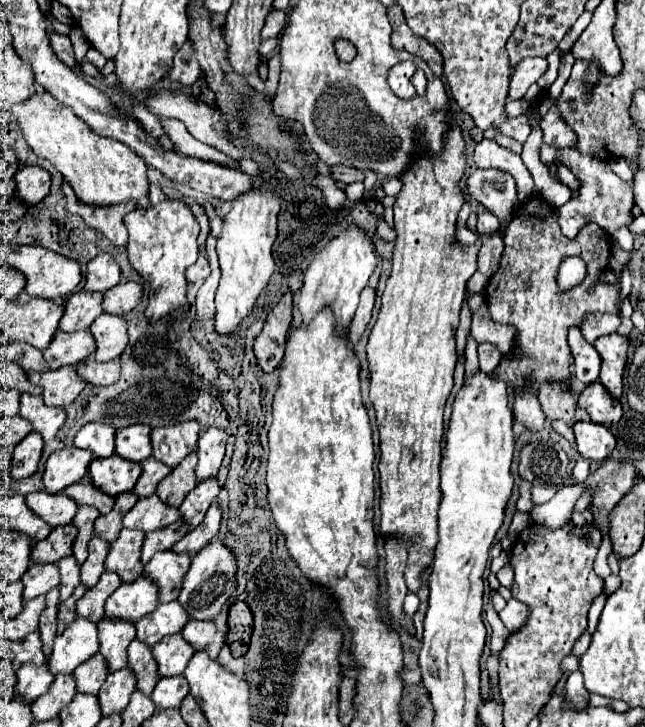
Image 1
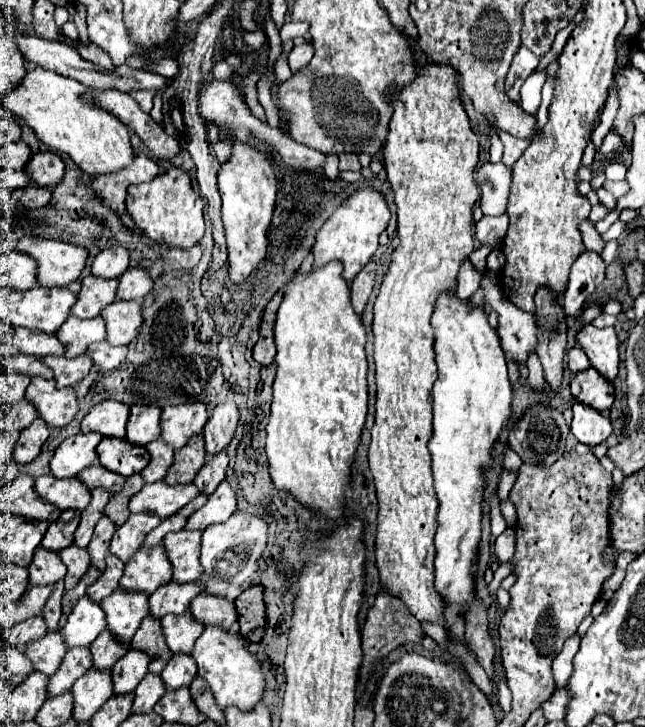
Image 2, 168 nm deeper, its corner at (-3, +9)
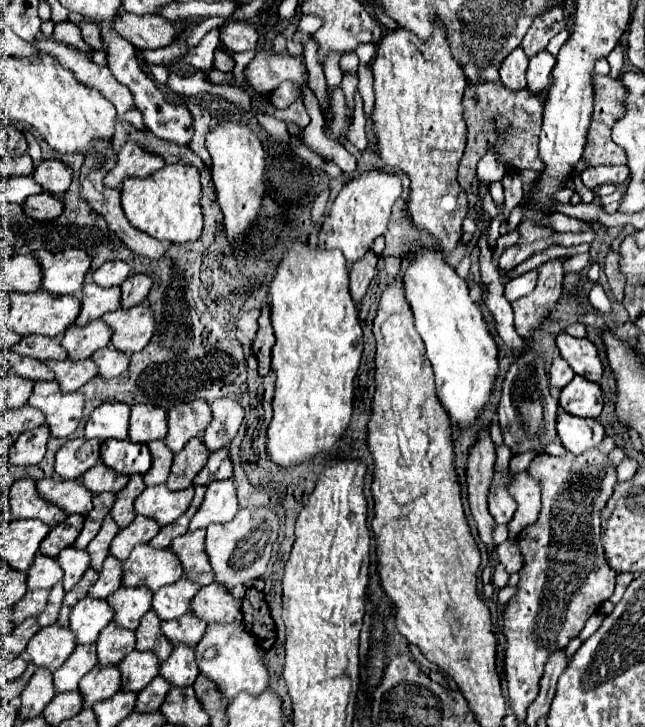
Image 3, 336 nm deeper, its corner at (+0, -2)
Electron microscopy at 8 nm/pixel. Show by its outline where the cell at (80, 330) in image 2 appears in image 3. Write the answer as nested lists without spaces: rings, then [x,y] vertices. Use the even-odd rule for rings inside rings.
[[[94,320],[84,328],[72,324],[62,336],[62,348],[68,352],[68,360],[78,362],[90,358],[92,352],[110,344],[110,330],[102,320]]]

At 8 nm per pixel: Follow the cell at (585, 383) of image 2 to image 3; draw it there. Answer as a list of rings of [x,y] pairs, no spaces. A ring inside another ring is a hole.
[[[574,376],[574,380],[562,388],[560,406],[582,418],[598,418],[602,412],[602,392],[596,382],[584,380],[584,376]]]

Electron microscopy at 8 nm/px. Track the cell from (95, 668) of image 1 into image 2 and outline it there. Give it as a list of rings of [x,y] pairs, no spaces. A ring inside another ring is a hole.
[[[105,629],[103,633],[99,633],[99,637],[91,643],[89,649],[93,653],[95,667],[111,669],[115,661],[119,661],[129,651],[129,645],[123,645],[115,635],[109,633],[109,629]]]

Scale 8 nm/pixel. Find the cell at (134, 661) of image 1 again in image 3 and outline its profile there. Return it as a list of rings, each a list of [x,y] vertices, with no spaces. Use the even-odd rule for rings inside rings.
[[[150,610],[142,620],[136,630],[136,650],[138,652],[154,652],[160,662],[168,660],[172,652],[172,644],[164,640],[164,634],[160,630],[160,620],[154,610]]]

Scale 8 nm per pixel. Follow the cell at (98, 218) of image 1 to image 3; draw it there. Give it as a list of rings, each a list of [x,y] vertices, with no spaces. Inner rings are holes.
[[[126,142],[118,152],[118,162],[114,170],[104,178],[106,188],[120,188],[128,178],[148,178],[164,166],[162,158],[150,152],[144,152],[134,142]]]

